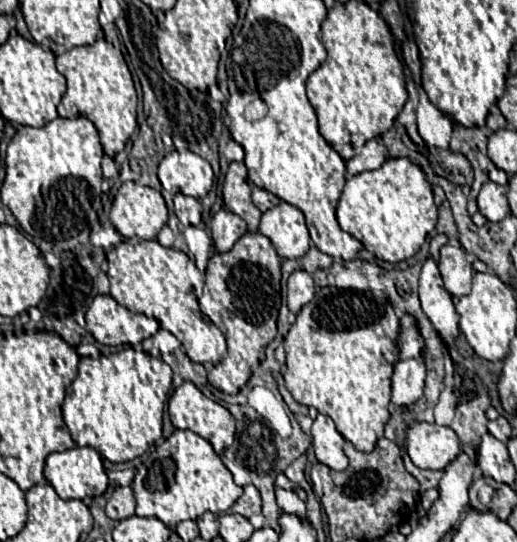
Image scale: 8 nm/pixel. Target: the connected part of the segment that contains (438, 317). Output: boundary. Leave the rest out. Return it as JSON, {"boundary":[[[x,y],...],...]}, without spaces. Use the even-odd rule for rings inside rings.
{"boundary":[[[428,257],[420,273],[420,303],[442,341],[452,345],[460,333],[458,313],[452,303],[452,295],[444,289],[436,261]]]}

